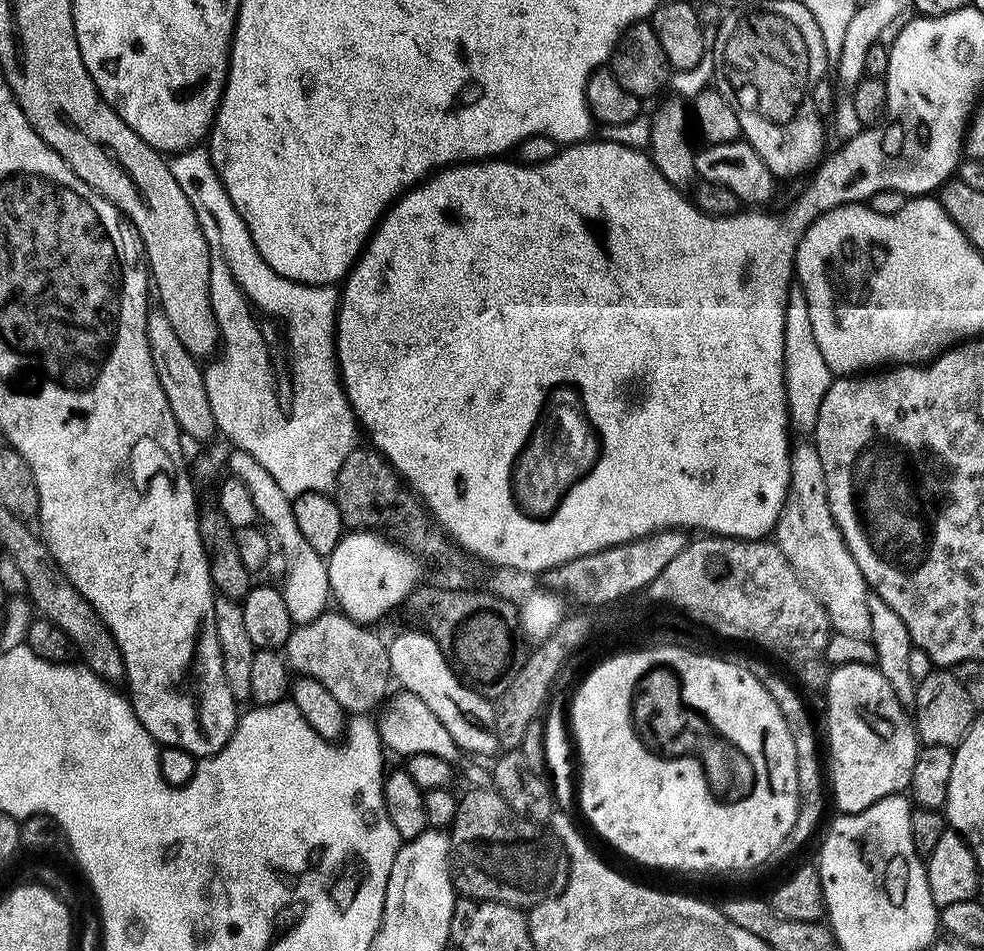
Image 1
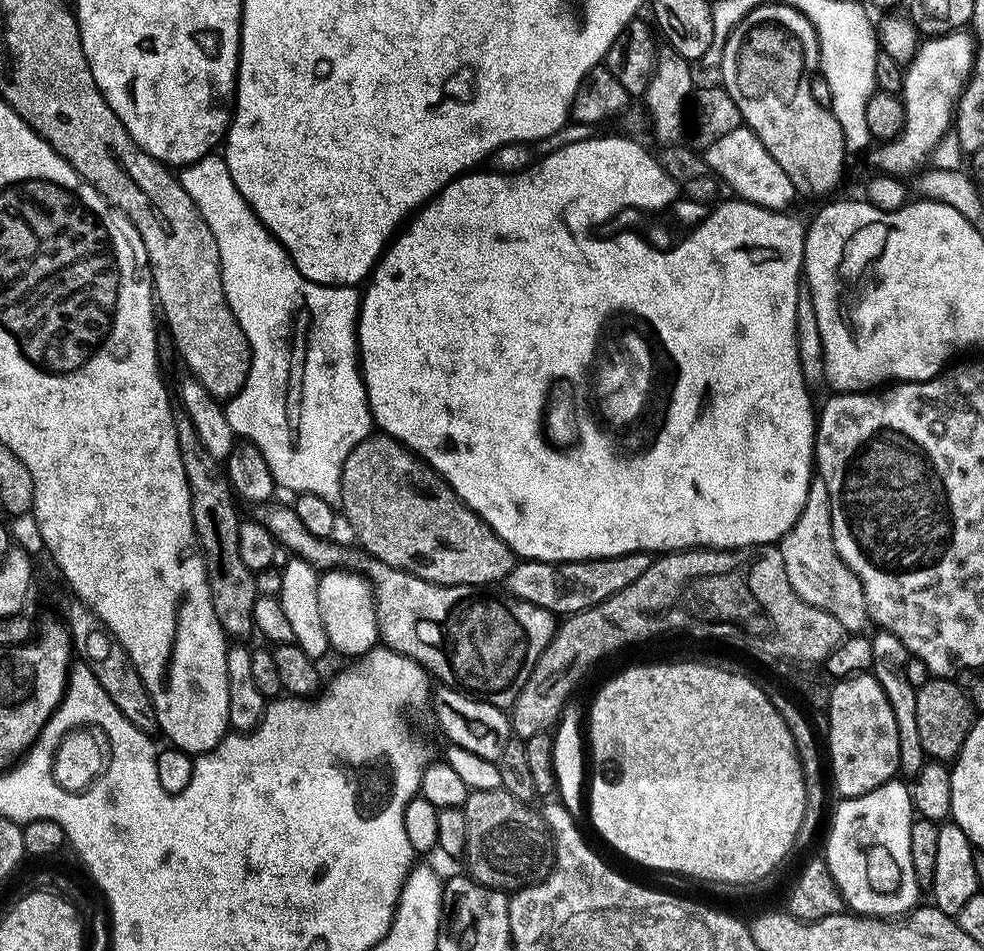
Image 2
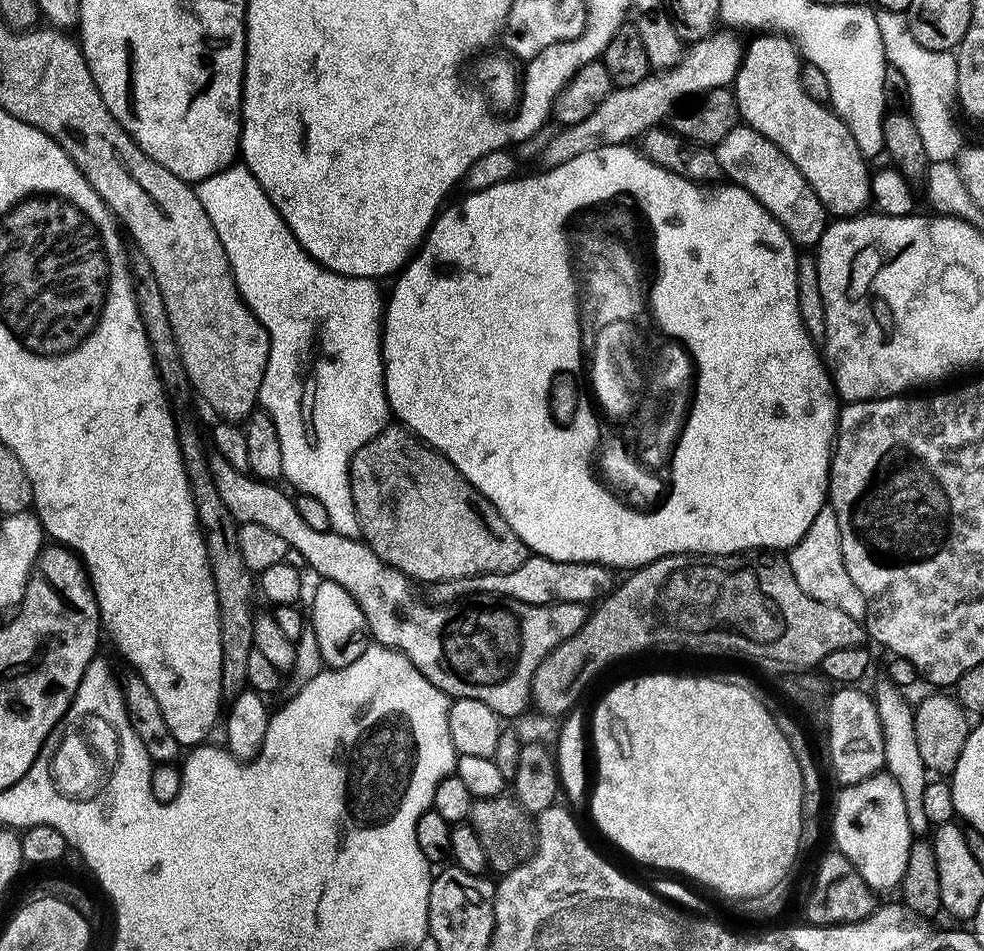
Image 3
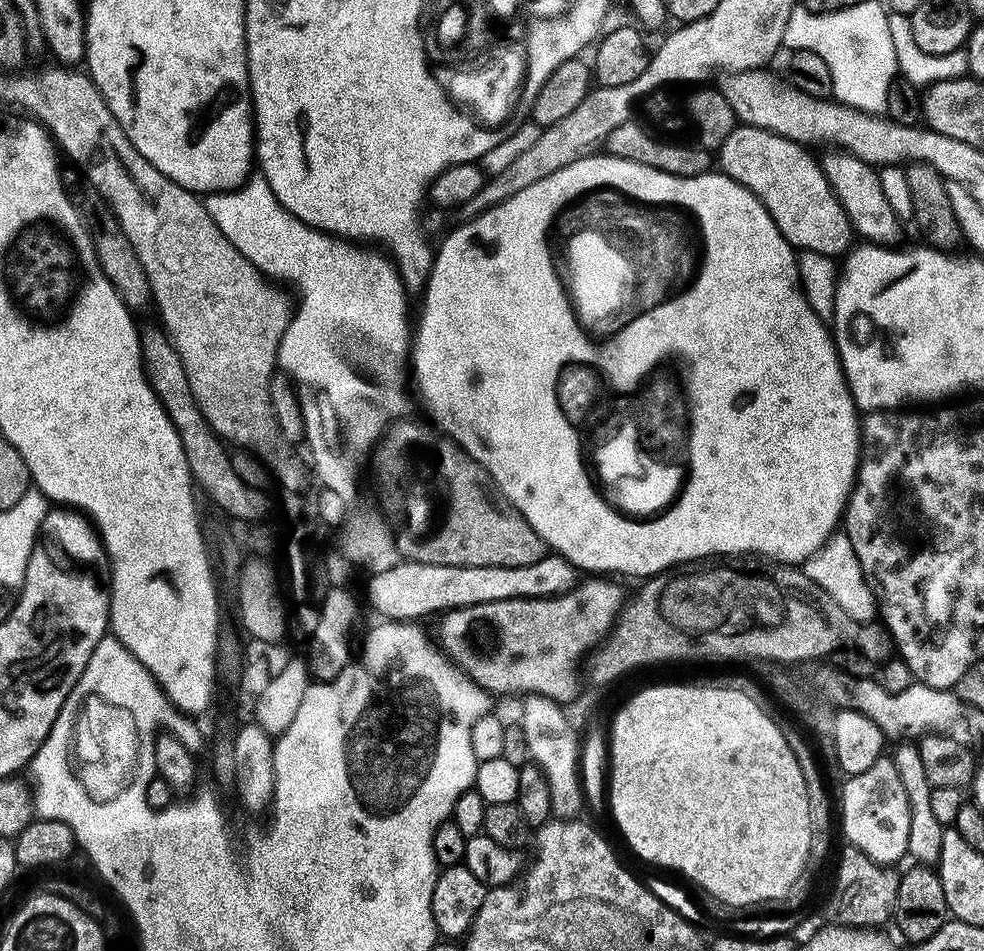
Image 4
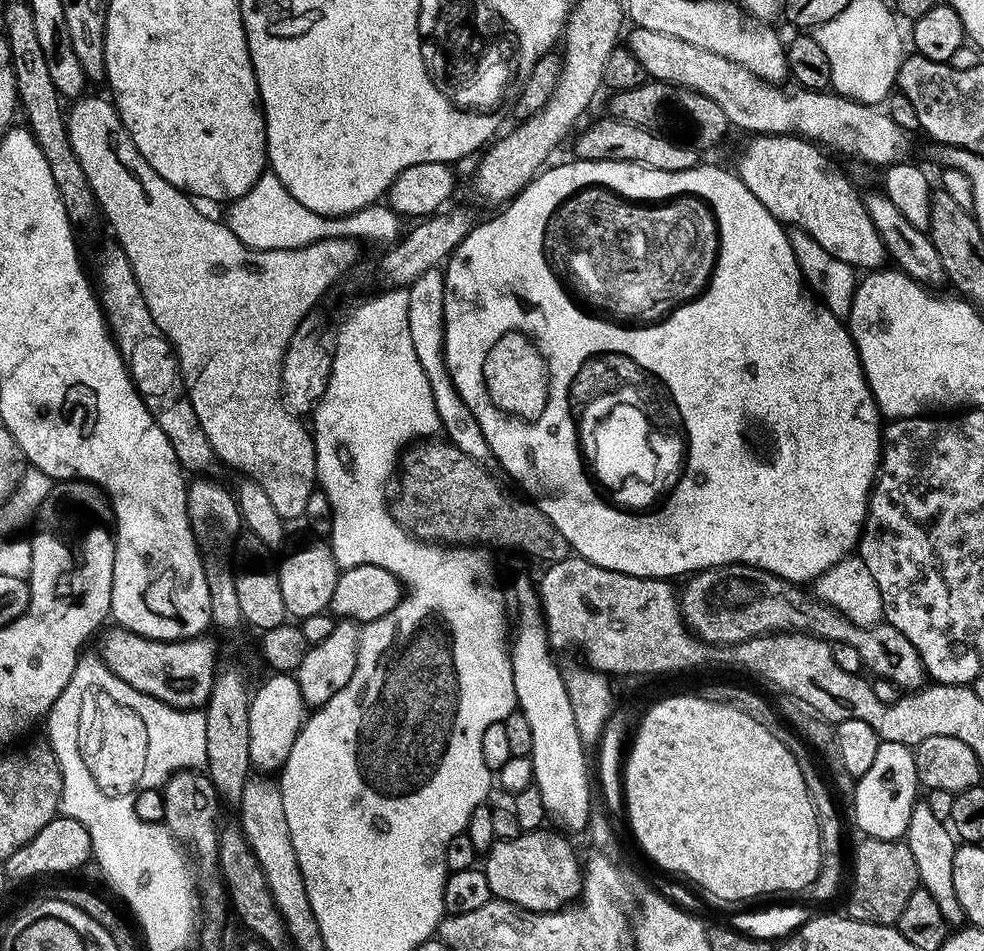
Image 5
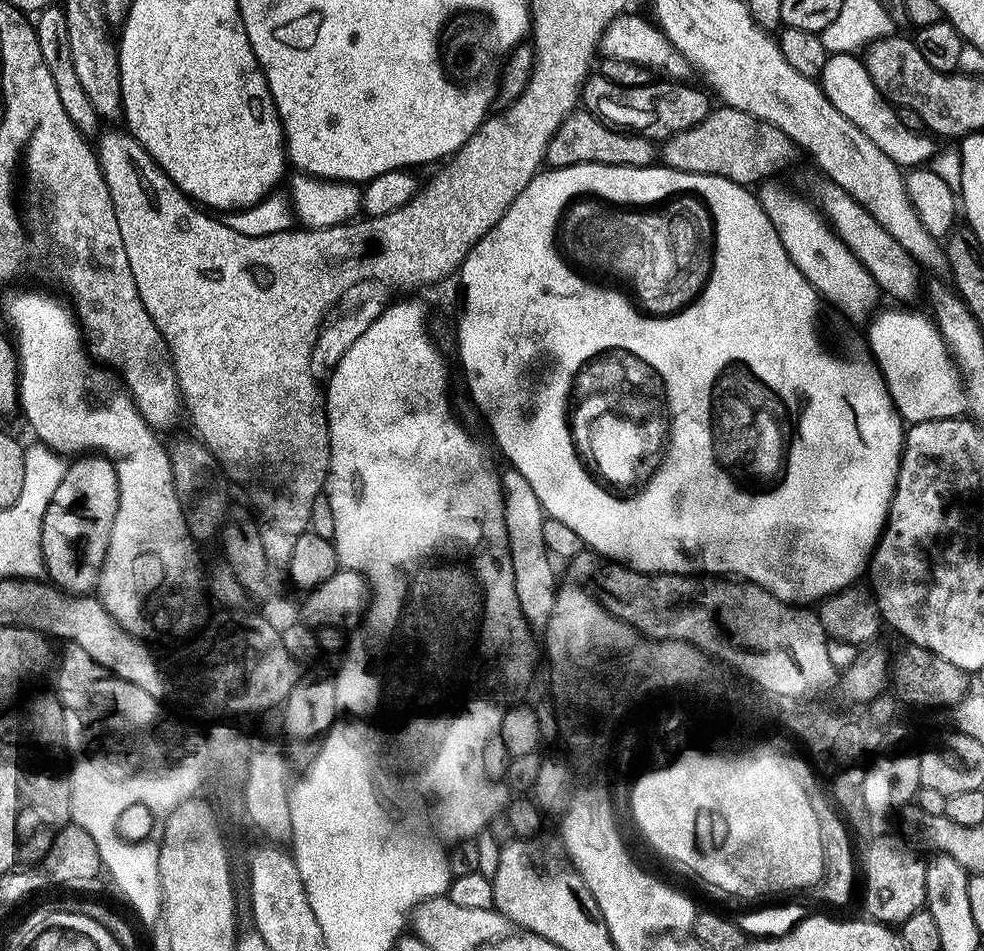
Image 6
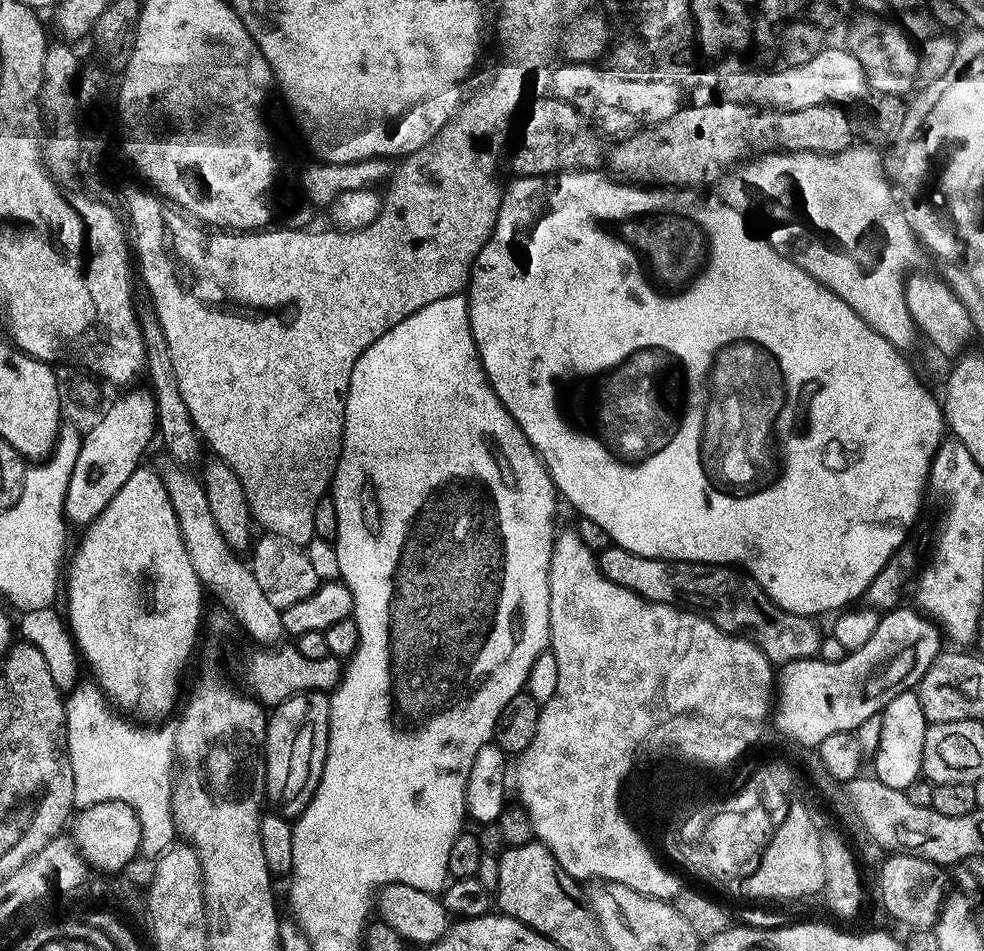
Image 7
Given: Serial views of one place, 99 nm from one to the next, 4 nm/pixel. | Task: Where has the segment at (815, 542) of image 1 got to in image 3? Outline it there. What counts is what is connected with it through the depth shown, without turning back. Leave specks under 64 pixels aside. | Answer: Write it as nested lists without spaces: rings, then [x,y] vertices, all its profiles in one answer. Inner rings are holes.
[[[825,506],[818,510],[814,522],[810,522],[810,530],[787,553],[788,572],[793,576],[795,587],[800,588],[810,598],[814,598],[823,604],[833,604],[838,610],[842,610],[853,621],[863,621],[868,615],[868,603],[854,586],[850,574],[846,570],[846,562],[842,558],[842,542],[838,530],[838,518],[831,506]]]

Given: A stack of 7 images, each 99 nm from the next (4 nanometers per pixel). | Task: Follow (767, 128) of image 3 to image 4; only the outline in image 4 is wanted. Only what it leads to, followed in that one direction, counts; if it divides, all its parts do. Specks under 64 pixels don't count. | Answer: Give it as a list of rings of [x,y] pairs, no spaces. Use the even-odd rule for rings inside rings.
[[[843,150],[829,151],[828,157],[823,157],[822,167],[838,202],[852,223],[852,231],[857,237],[863,238],[867,243],[881,246],[896,246],[901,243],[900,227],[902,221],[890,202],[886,202],[886,194],[882,191],[879,171],[873,165],[867,164],[857,156],[851,156]]]

